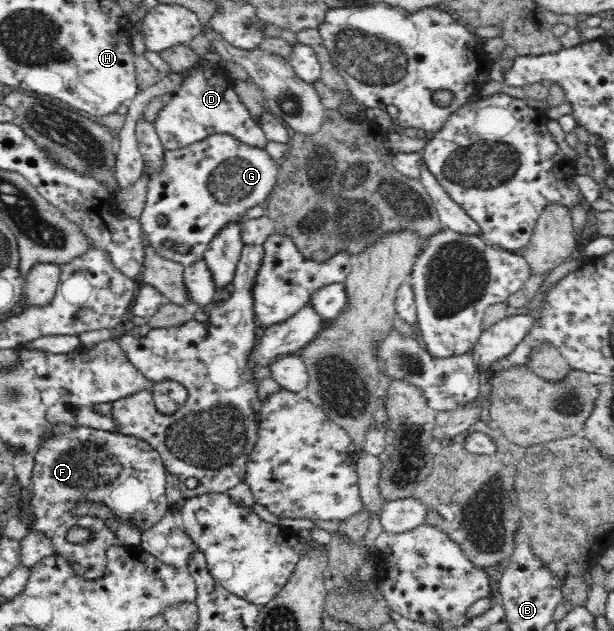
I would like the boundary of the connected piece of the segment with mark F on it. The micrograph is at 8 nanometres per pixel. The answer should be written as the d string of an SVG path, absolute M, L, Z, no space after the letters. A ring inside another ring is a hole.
M72 426L63 434L42 441L35 452L34 459L35 466L31 475L33 496L28 501L28 511L31 514L30 530L40 531L48 536L48 539L52 540L56 554L62 555L72 569L86 579L100 578L107 565L106 549L110 545L124 544L108 529L108 525L104 525L102 519L90 516L76 517L76 514L73 514L73 508L80 501L104 503L110 507L112 514L117 516L117 520L130 522L133 526L140 528L140 532L158 524L170 508L164 494L168 474L162 457L150 444L135 436L126 436L115 431L98 430L86 426ZM75 526L92 530L93 538L84 544L66 541L68 530Z

